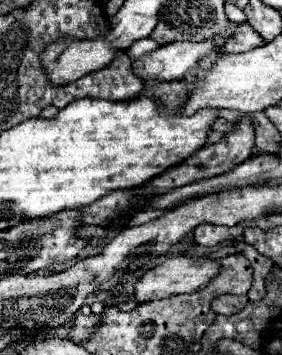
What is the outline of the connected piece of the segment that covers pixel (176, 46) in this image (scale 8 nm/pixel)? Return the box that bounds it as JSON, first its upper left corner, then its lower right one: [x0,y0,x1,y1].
[132,22,240,80]

